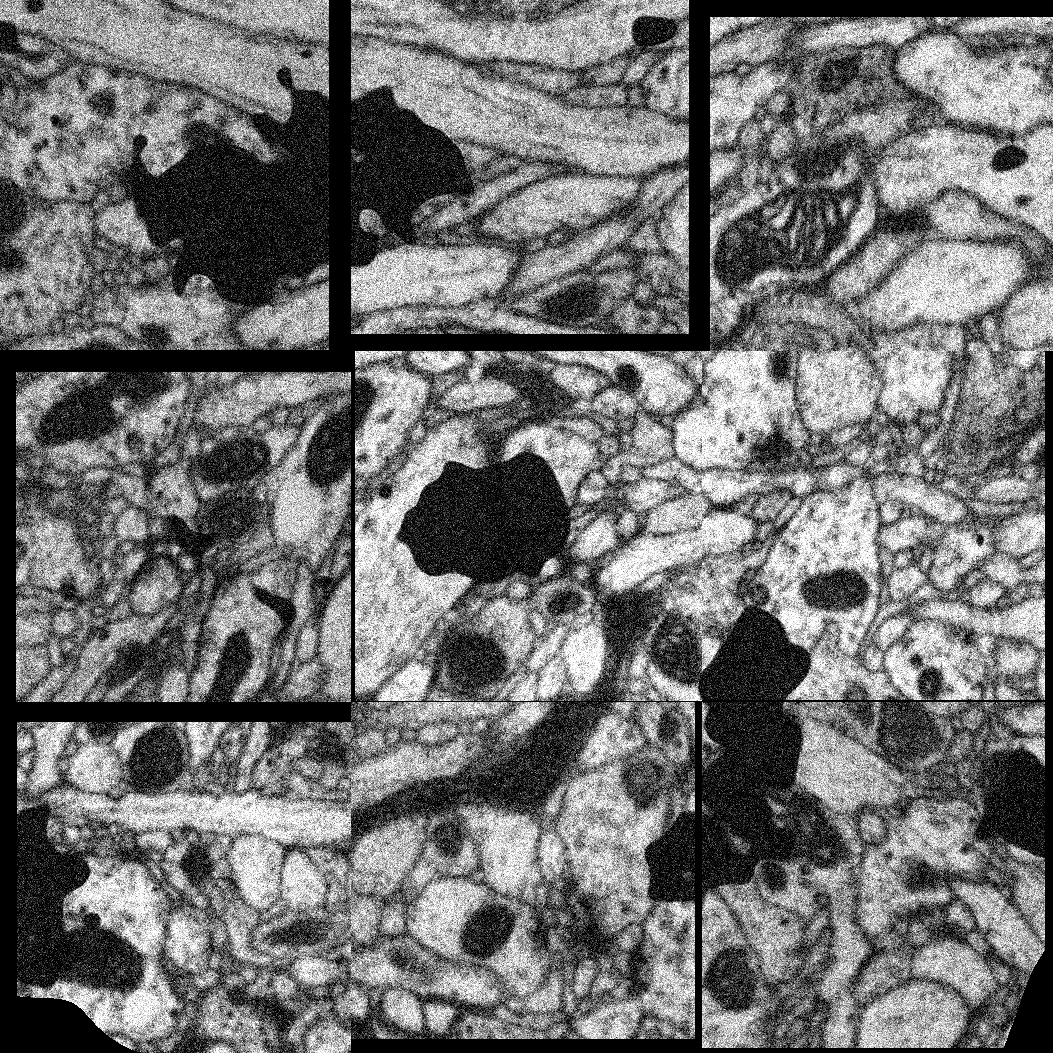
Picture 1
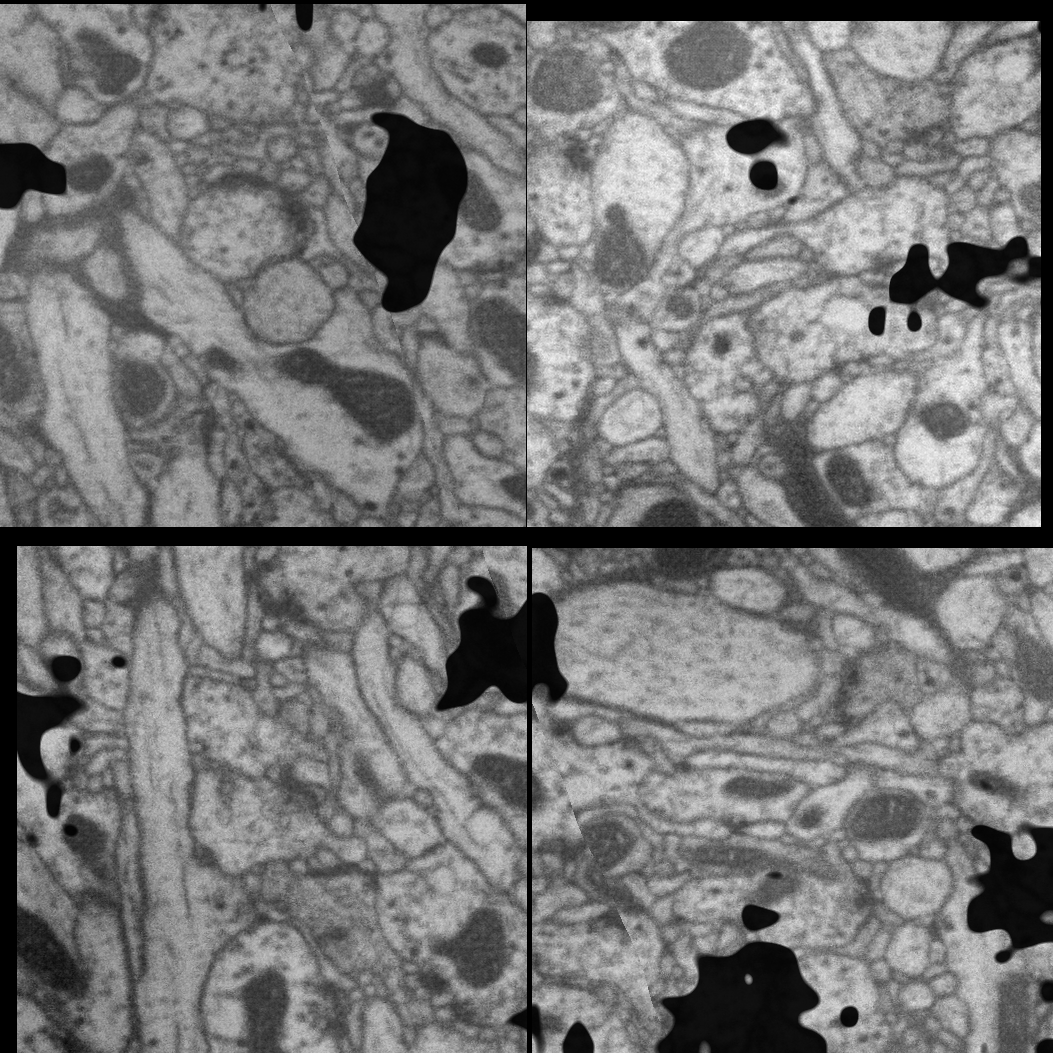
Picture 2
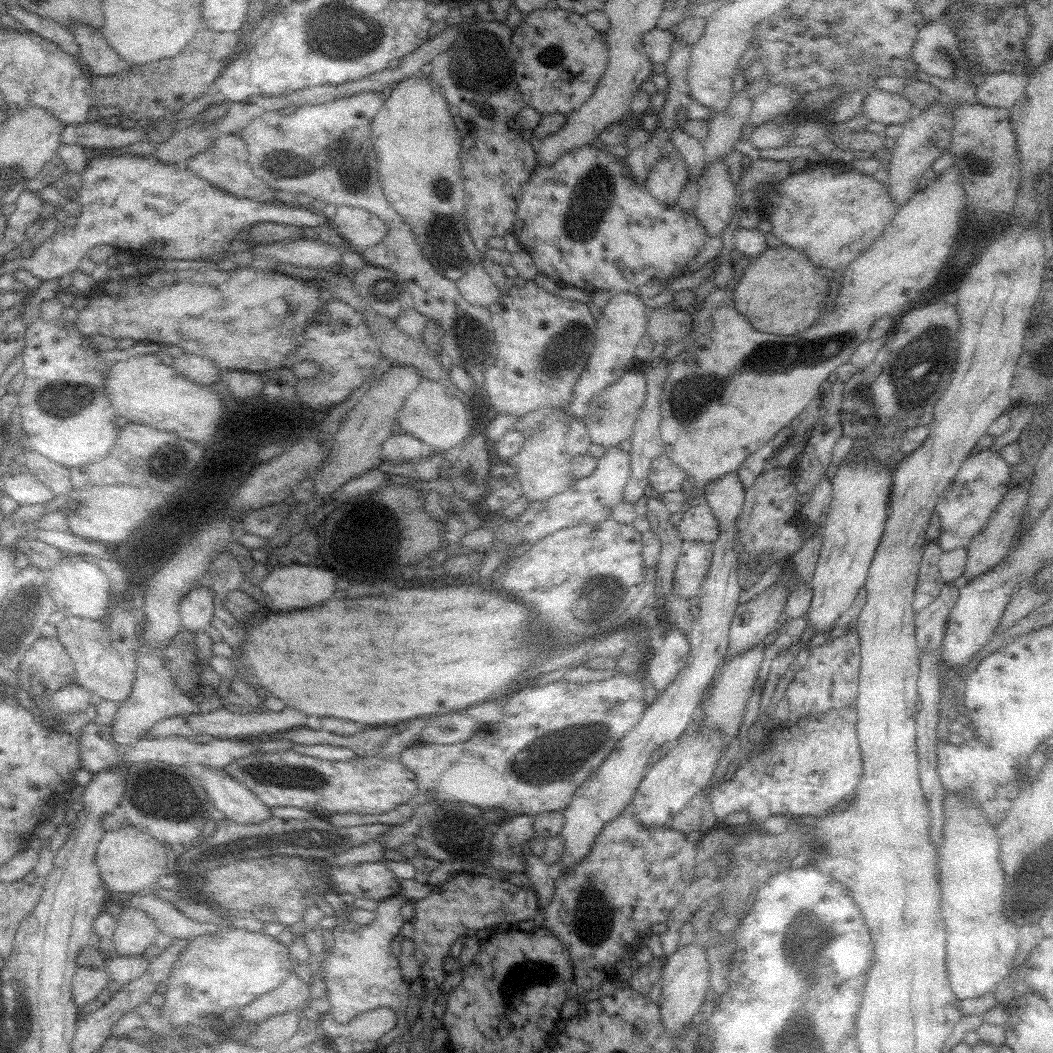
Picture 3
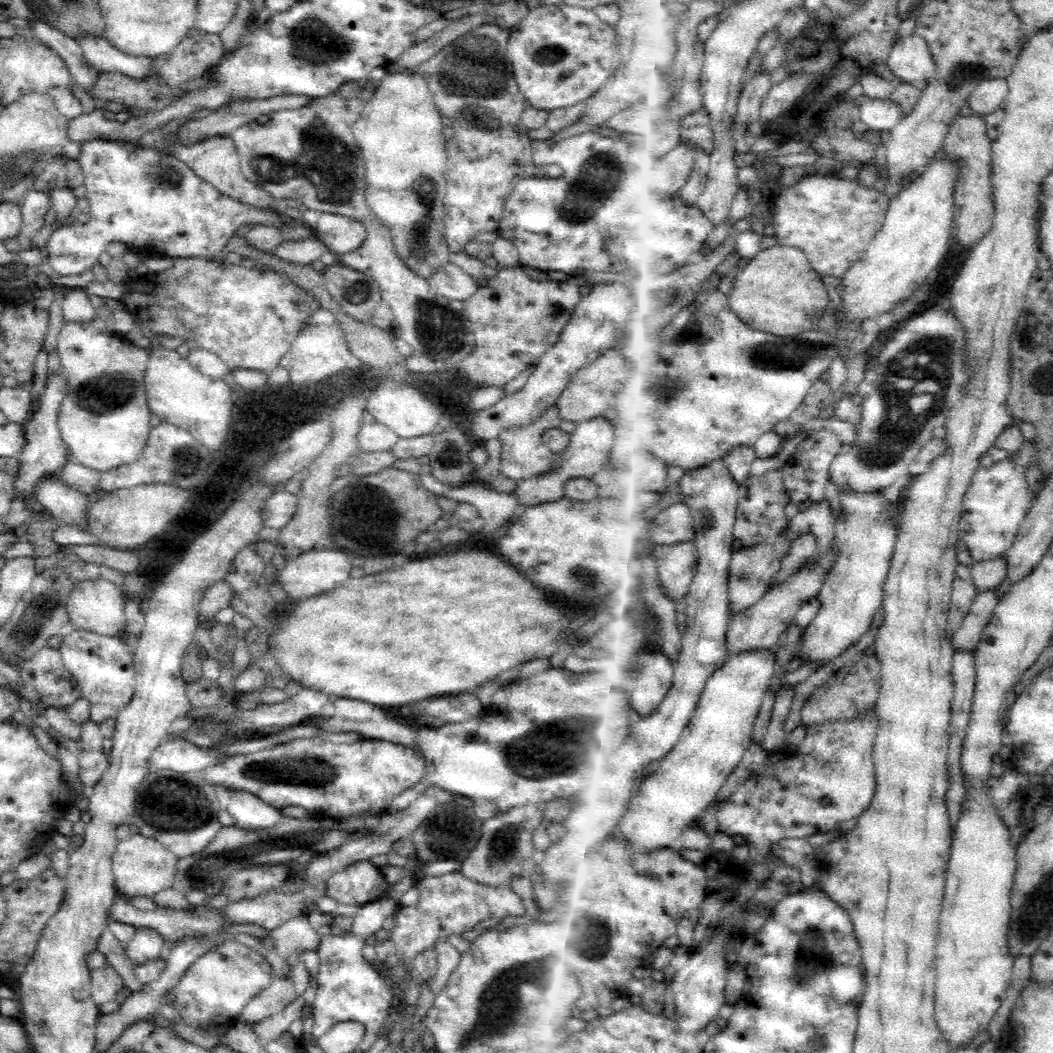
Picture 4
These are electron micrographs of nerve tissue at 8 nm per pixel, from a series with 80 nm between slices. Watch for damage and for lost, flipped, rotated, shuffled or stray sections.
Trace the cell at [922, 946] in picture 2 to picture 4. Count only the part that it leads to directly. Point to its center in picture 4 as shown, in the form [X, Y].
[145, 944]

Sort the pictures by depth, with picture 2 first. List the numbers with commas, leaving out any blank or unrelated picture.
2, 3, 4, 1

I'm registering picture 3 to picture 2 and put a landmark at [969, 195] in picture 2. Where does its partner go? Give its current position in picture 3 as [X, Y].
[63, 183]

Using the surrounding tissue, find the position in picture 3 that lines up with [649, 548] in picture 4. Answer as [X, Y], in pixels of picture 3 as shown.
[674, 544]

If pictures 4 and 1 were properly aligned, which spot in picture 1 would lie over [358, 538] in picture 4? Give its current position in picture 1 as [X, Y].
[450, 665]

